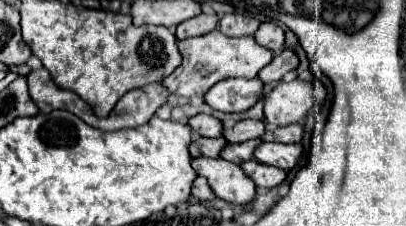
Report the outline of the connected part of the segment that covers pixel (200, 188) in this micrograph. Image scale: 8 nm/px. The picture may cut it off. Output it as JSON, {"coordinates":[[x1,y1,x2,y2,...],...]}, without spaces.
{"coordinates":[[197,177,197,179,193,181,191,195,193,195,195,199,199,199,199,201,211,201,211,199,215,199,215,195,213,195,211,187,207,185,207,181,205,181,203,177]]}

